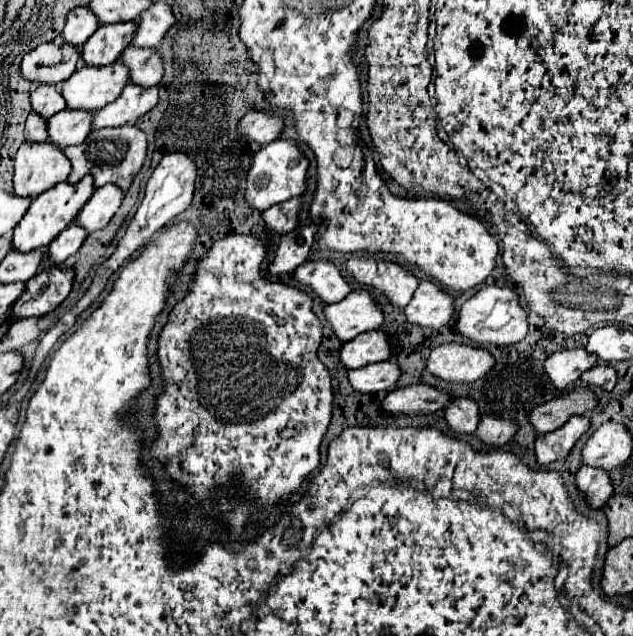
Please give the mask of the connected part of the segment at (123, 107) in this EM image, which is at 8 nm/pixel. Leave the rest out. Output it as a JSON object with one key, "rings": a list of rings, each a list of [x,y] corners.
{"rings":[[[127,84],[121,96],[95,112],[95,128],[113,128],[123,124],[135,124],[141,116],[153,110],[159,102],[159,88],[143,88]]]}

